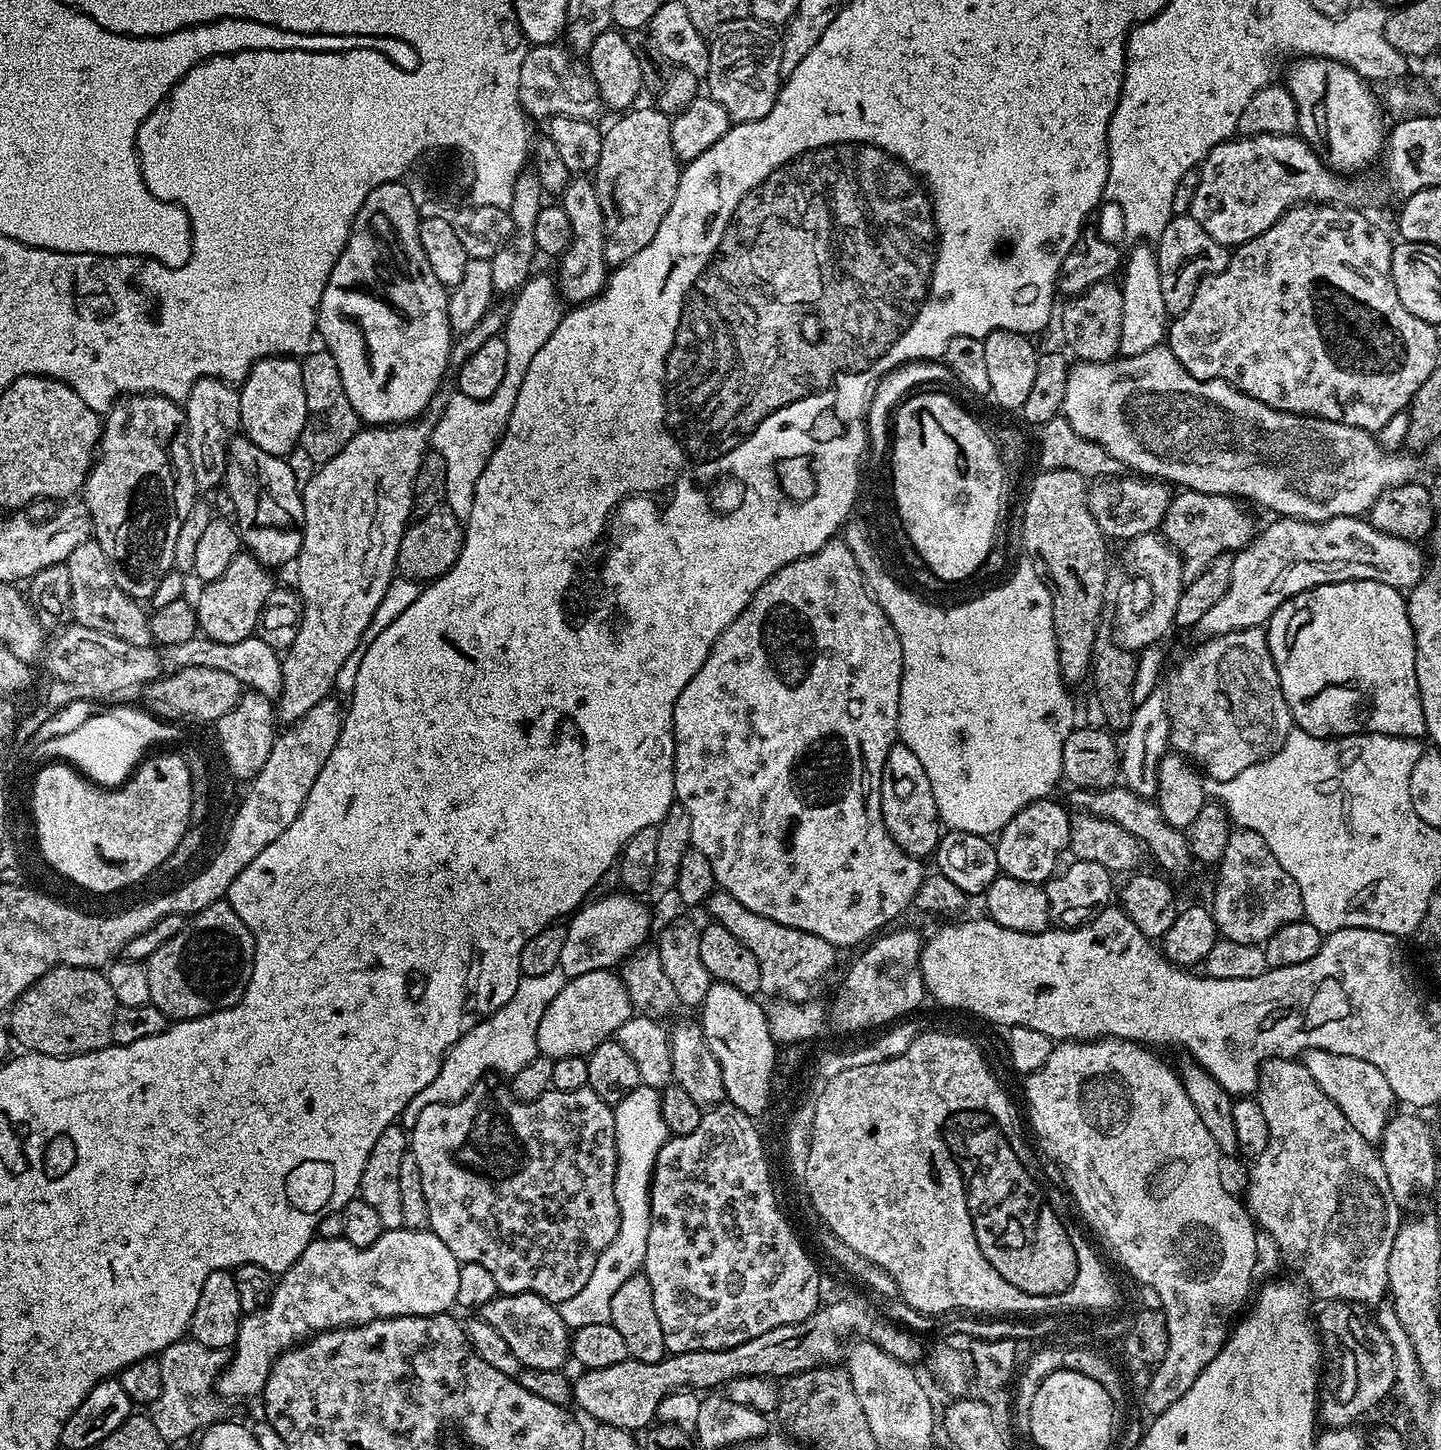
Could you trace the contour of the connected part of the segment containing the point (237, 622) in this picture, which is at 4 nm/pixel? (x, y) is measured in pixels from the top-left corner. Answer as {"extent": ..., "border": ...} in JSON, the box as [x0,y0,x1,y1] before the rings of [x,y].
{"extent":[195,550,273,643],"border":[[[242,550],[230,562],[222,578],[214,578],[203,585],[200,597],[195,597],[196,623],[199,631],[214,643],[234,643],[251,637],[257,631],[260,612],[273,590],[273,573],[258,562],[252,553]]]}

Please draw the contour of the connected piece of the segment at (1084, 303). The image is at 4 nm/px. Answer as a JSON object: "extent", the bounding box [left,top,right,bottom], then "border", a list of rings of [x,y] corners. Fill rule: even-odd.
{"extent":[1060,280,1123,364],"border":[[[1103,280],[1090,290],[1071,297],[1067,301],[1064,313],[1060,316],[1060,328],[1064,331],[1064,340],[1072,347],[1077,361],[1089,360],[1101,364],[1106,360],[1117,359],[1122,338],[1123,290],[1119,283]]]}

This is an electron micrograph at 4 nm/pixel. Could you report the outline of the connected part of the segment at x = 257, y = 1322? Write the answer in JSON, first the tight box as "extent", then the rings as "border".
{"extent":[218,1228,461,1397],"border":[[[393,1228],[385,1230],[368,1248],[354,1246],[346,1239],[321,1240],[313,1238],[306,1250],[276,1280],[276,1288],[267,1307],[260,1312],[247,1313],[240,1321],[238,1338],[231,1353],[232,1362],[218,1380],[221,1397],[256,1396],[264,1390],[264,1383],[276,1361],[289,1348],[305,1338],[329,1328],[346,1328],[368,1324],[390,1316],[433,1316],[448,1312],[456,1304],[458,1270],[461,1261],[434,1235],[431,1230]]]}

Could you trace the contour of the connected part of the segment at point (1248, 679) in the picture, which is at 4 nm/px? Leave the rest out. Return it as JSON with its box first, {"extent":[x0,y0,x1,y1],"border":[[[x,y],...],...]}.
{"extent":[1166,627,1294,782],"border":[[[1263,627],[1243,628],[1242,630],[1234,630],[1233,632],[1221,632],[1205,640],[1208,641],[1206,641],[1205,644],[1198,645],[1168,676],[1166,699],[1168,701],[1168,717],[1170,718],[1170,726],[1172,727],[1170,744],[1179,755],[1191,761],[1209,781],[1212,779],[1213,782],[1219,782],[1221,780],[1229,780],[1230,778],[1238,778],[1238,774],[1242,774],[1242,770],[1246,770],[1249,766],[1254,766],[1258,762],[1270,758],[1280,749],[1282,742],[1286,738],[1286,734],[1294,725],[1292,723],[1292,715],[1288,709],[1288,703],[1282,694],[1282,682],[1278,678],[1278,670],[1274,666],[1274,658],[1270,654],[1268,634]]]}

